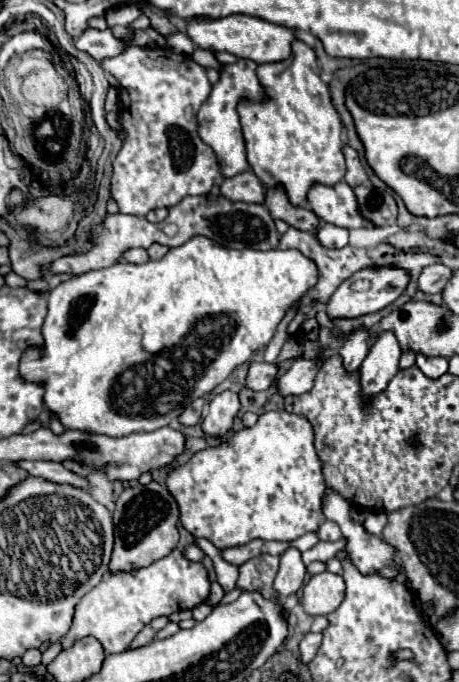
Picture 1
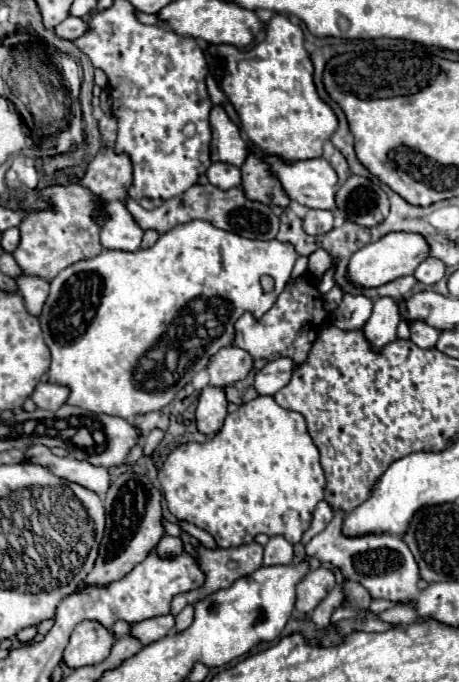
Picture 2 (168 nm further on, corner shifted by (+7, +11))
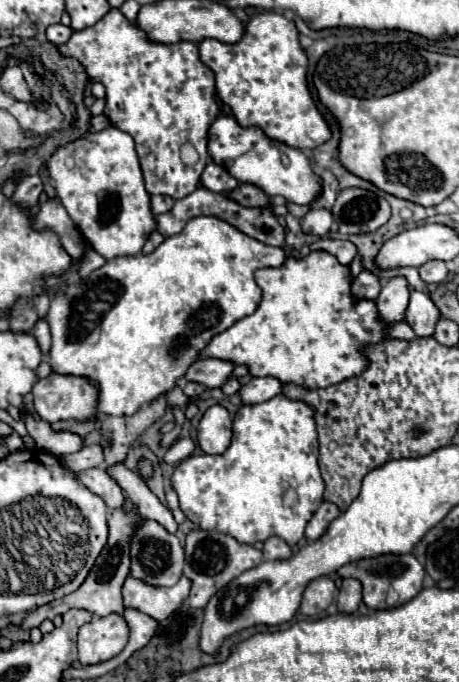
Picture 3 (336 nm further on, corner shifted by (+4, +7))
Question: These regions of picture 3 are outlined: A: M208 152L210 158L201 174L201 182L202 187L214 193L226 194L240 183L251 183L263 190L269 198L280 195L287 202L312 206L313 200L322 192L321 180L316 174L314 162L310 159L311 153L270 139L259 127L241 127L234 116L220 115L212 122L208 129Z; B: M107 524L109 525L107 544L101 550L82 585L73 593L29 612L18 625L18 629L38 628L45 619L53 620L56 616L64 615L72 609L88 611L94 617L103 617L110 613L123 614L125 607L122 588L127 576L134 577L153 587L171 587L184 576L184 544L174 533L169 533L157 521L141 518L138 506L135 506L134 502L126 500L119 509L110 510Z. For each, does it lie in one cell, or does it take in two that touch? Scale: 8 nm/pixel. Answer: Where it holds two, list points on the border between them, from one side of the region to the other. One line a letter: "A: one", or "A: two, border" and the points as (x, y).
A: two, border (209, 160), (211, 159), (221, 164), (240, 182)
B: two, border (141, 518), (140, 523), (133, 530), (129, 539), (129, 575)

